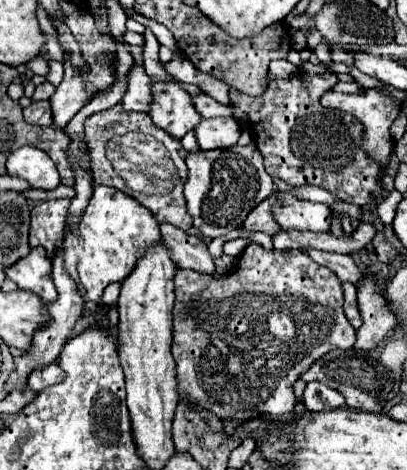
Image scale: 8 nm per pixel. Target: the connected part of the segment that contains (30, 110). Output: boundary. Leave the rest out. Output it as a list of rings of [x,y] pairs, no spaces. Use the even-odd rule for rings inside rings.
[[[37,101],[31,103],[27,109],[23,109],[23,115],[27,119],[27,123],[33,125],[53,125],[53,113],[51,113],[51,103],[49,101]]]

